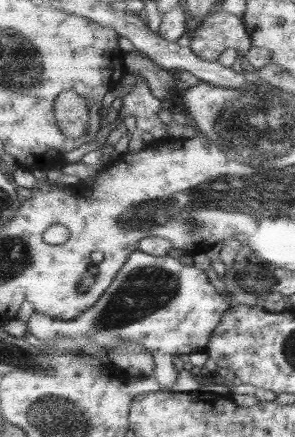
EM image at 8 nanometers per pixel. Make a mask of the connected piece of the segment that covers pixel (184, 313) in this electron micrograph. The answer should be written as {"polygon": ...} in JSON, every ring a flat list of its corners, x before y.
{"polygon":[[136,250,126,257,126,261,122,263,122,267,113,276,112,282,100,298,88,310,80,312,80,316,72,320,56,320,31,313,26,320,26,330,40,341,52,344,52,341,58,341,58,339,68,339,78,349,100,355,108,347,124,343,124,341,138,343,152,355,154,364,152,378,156,380,158,390,166,391,168,386,174,384,177,376,171,361,172,356,204,352,218,319,228,308,227,299,220,290,216,290,208,282,204,271,194,266,182,265,178,259,167,254,150,256,148,253]]}

